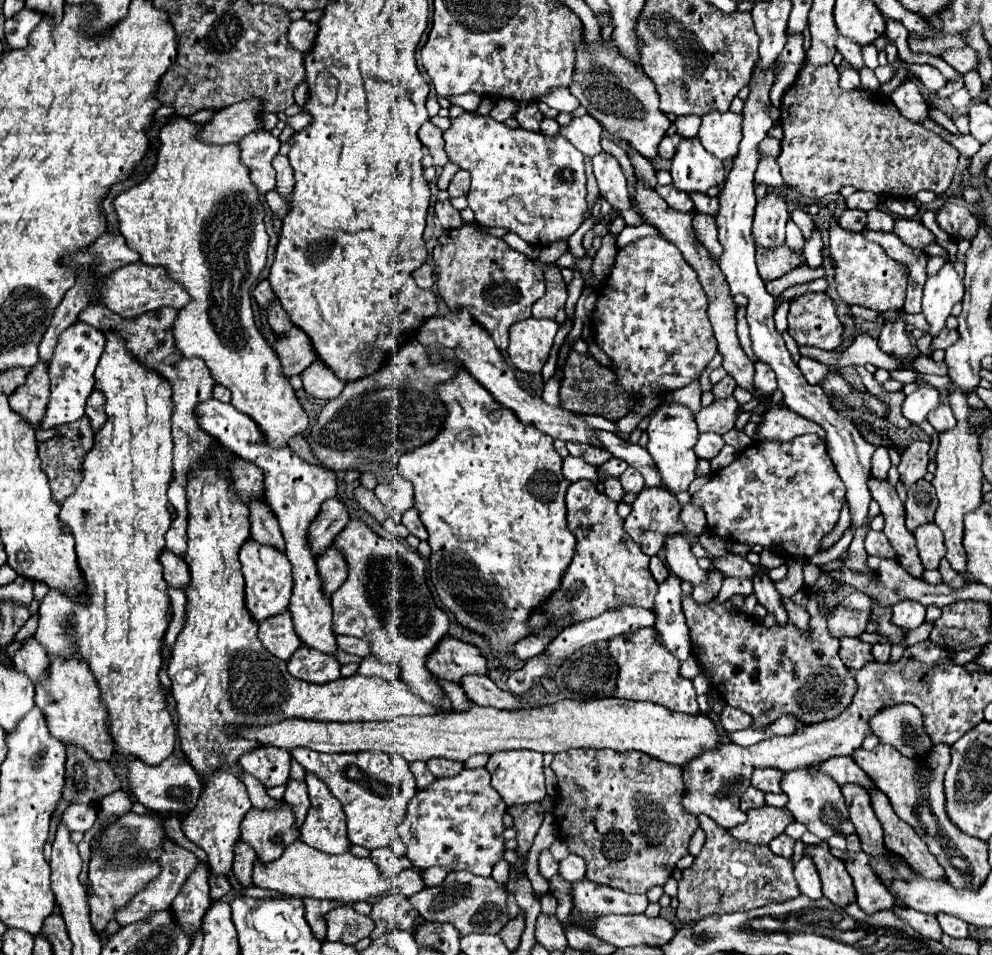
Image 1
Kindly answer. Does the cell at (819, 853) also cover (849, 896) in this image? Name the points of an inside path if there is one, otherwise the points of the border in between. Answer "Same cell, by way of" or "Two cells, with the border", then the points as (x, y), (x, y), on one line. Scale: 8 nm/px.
Same cell, by way of (827, 874)

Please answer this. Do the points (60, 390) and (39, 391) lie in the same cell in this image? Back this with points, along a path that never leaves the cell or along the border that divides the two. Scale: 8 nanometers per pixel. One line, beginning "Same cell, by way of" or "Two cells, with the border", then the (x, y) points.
Two cells, with the border (42, 429), (42, 421), (45, 419), (46, 409), (50, 400), (50, 378), (48, 375), (48, 365)

